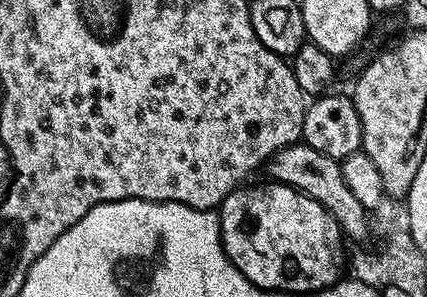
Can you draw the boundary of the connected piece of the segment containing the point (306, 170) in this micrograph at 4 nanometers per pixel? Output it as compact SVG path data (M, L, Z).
M298 142L278 150L266 163L266 170L274 183L291 186L299 193L317 200L321 208L325 208L337 220L337 224L343 229L348 239L366 236L369 212L345 184L342 165L336 159L309 148L307 143Z

